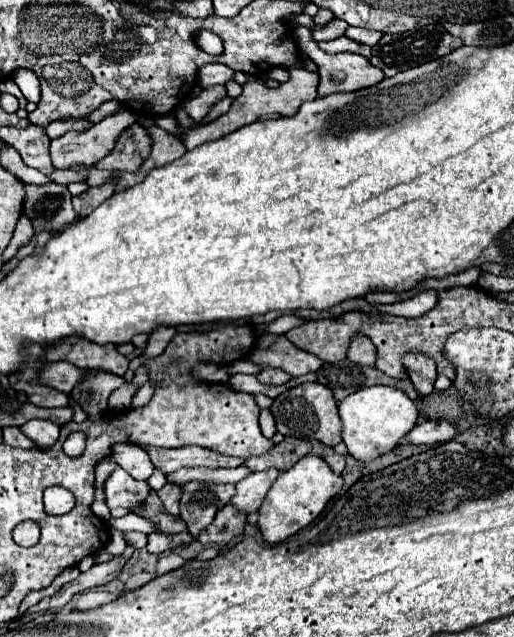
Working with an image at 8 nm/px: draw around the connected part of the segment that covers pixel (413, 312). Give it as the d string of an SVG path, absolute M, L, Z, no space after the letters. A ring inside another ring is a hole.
M420 291L418 295L414 295L410 299L390 303L390 305L380 305L380 303L372 303L372 305L382 313L392 313L392 315L402 315L402 317L418 317L436 305L436 291Z

